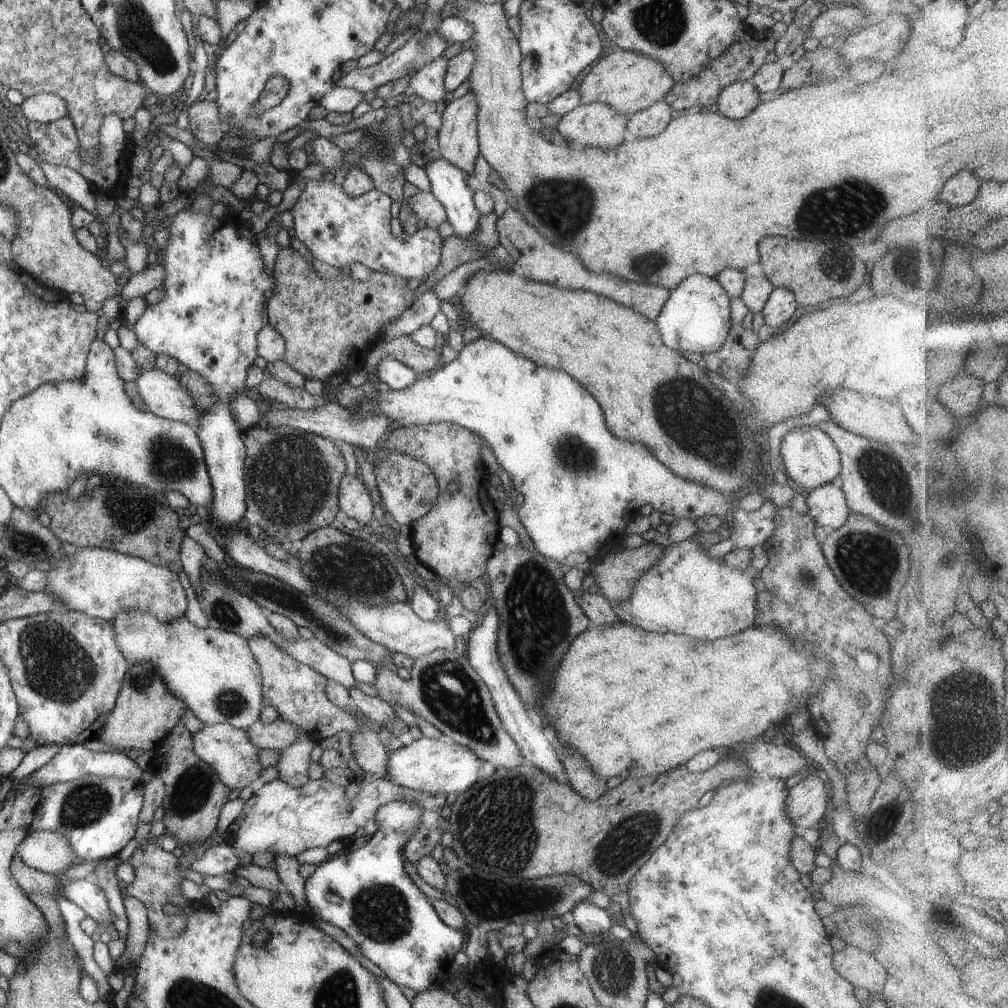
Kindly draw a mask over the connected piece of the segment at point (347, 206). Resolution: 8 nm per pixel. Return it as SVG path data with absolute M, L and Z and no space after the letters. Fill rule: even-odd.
M331 177L321 181L308 180L302 194L291 209L295 222L295 237L303 242L318 260L336 268L359 262L371 270L392 272L410 280L426 280L440 263L443 239L436 230L424 228L416 234L403 232L394 237L391 231L392 200L378 190L368 190L361 196L344 194L342 186Z

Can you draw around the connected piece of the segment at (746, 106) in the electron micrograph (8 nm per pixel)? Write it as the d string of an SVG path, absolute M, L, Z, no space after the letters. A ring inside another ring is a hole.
M749 81L732 82L718 96L718 113L730 119L745 118L760 104L759 94Z

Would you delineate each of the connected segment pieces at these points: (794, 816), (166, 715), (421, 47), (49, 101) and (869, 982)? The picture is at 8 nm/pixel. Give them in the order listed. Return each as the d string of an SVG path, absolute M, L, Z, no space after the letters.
M811 772L788 790L786 814L796 827L816 827L828 809L828 790L819 776Z
M136 662L128 668L124 676L122 689L118 694L115 708L110 712L104 728L101 729L100 741L114 747L115 750L136 748L136 750L155 750L156 747L179 725L180 718L188 709L184 700L174 696L166 688L164 680L154 668L154 664Z
M438 31L432 32L432 34L424 34L424 32L414 32L414 35L402 48L398 48L394 54L386 56L382 61L370 66L369 68L357 67L351 72L341 74L338 80L339 87L352 88L360 92L360 94L373 94L376 89L392 80L398 80L398 78L404 78L408 74L414 74L416 70L420 70L422 66L426 66L428 62L441 58L444 51L448 48L448 42L442 40L438 36Z
M51 93L32 94L19 105L22 116L30 121L49 124L68 115L66 103Z
M846 945L843 950L834 953L833 967L849 980L854 988L868 989L872 994L881 992L887 980L887 970L872 956L872 953L851 945Z

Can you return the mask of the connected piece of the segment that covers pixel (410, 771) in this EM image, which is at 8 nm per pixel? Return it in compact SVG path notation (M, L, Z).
M423 737L389 754L388 780L417 792L447 796L474 785L482 764L483 761L470 748L453 741Z

